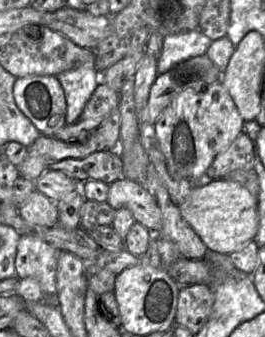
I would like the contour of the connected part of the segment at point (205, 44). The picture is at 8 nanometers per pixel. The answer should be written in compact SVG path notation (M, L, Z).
M199 29L165 36L157 61L157 74L163 74L189 58L205 55L211 42Z

